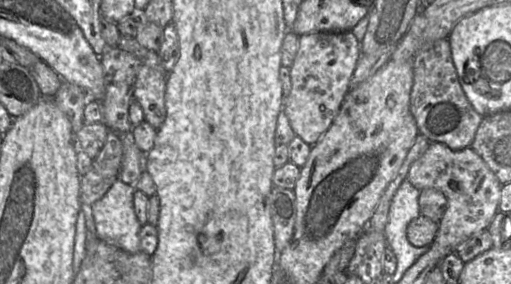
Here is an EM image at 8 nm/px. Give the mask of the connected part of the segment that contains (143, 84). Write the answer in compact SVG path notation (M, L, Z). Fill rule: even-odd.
M147 65L139 67L133 97L144 113L144 120L158 130L166 117L165 91L167 75Z

